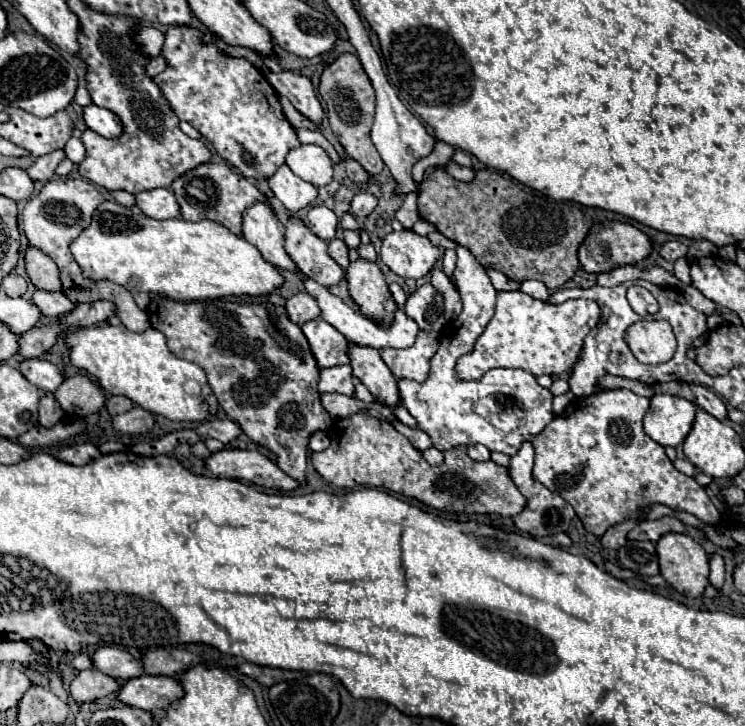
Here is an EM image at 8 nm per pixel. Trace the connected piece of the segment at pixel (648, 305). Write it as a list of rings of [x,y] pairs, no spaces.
[[[639,285],[631,287],[631,295],[627,295],[627,299],[629,299],[629,305],[633,307],[633,311],[643,317],[657,313],[657,309],[659,309],[655,297],[645,287],[639,287]]]

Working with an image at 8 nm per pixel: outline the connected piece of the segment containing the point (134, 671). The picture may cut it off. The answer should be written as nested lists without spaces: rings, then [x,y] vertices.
[[[101,647],[93,653],[91,659],[101,673],[111,675],[121,681],[141,677],[145,673],[143,663],[137,661],[129,651],[119,649],[119,647]]]

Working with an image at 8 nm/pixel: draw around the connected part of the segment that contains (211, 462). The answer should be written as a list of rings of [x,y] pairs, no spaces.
[[[223,449],[213,453],[205,463],[207,469],[217,477],[245,479],[249,483],[281,491],[291,491],[301,485],[299,481],[291,479],[285,471],[281,471],[275,461],[271,461],[259,451]]]

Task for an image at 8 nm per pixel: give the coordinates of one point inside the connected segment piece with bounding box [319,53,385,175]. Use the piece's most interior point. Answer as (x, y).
(350, 97)

